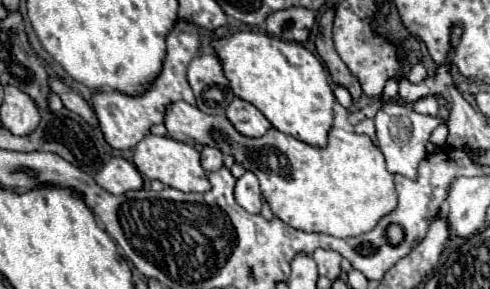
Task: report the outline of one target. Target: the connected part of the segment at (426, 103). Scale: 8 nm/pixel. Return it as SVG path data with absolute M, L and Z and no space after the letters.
M434 95L425 96L413 104L413 110L424 115L437 116L438 108L439 103Z

